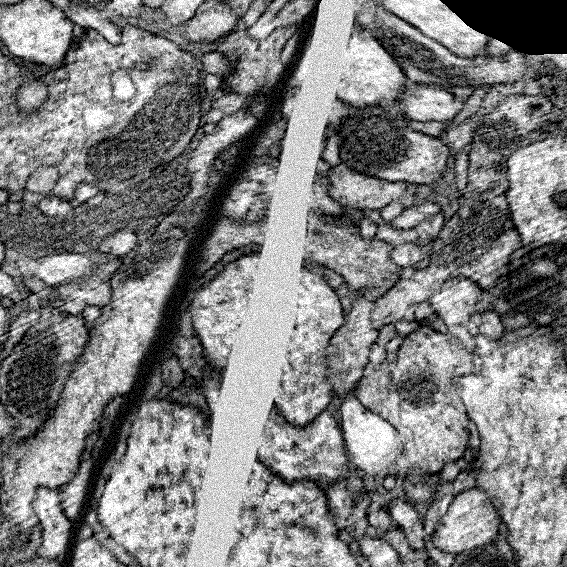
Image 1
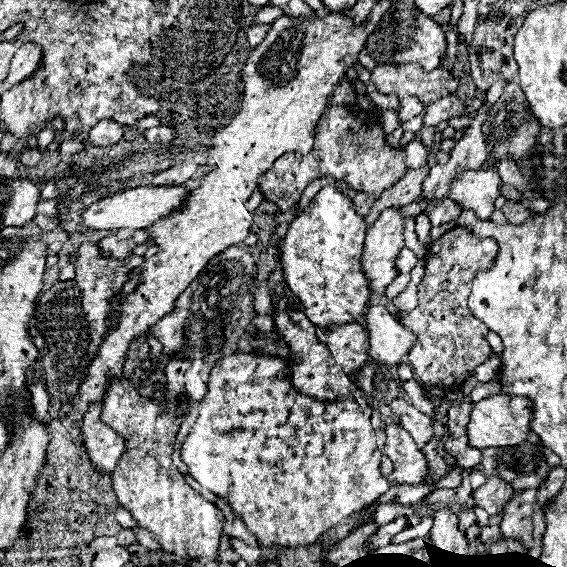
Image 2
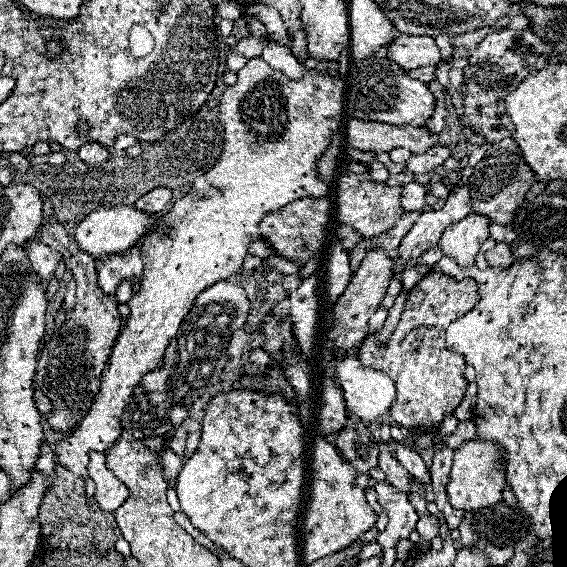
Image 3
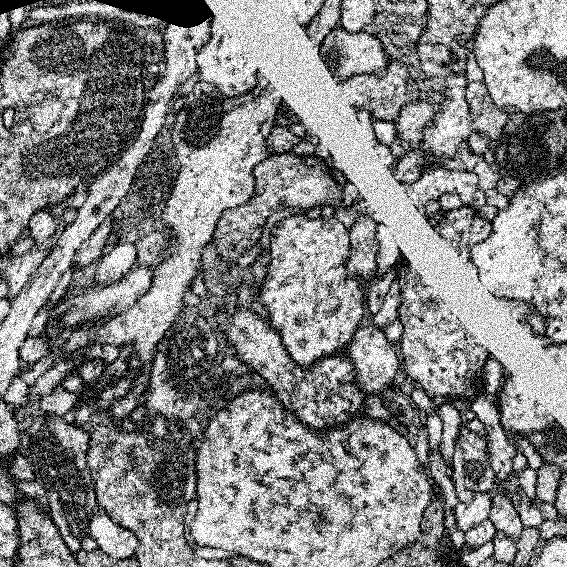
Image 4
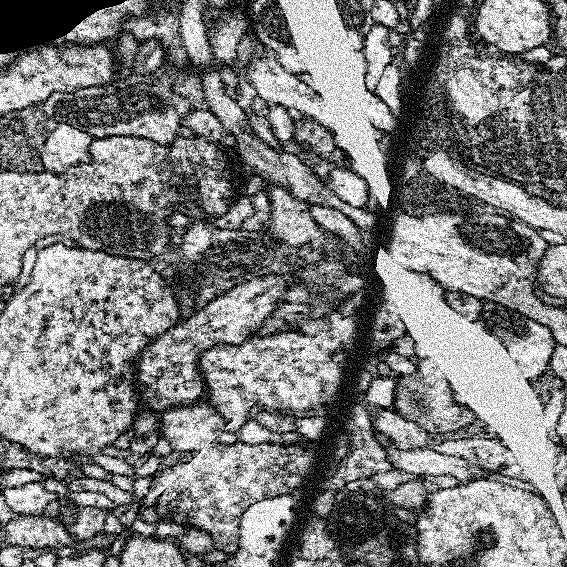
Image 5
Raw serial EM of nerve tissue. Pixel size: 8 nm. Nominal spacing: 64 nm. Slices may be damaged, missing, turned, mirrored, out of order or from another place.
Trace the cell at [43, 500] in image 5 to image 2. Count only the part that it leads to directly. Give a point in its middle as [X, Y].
[381, 537]

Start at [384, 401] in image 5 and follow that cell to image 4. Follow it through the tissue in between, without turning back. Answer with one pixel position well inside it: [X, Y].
[385, 132]

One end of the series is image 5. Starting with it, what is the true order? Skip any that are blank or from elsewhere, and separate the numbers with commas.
5, 4, 2, 3, 1

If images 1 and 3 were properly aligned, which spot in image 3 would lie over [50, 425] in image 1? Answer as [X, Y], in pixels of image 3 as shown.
[92, 404]

